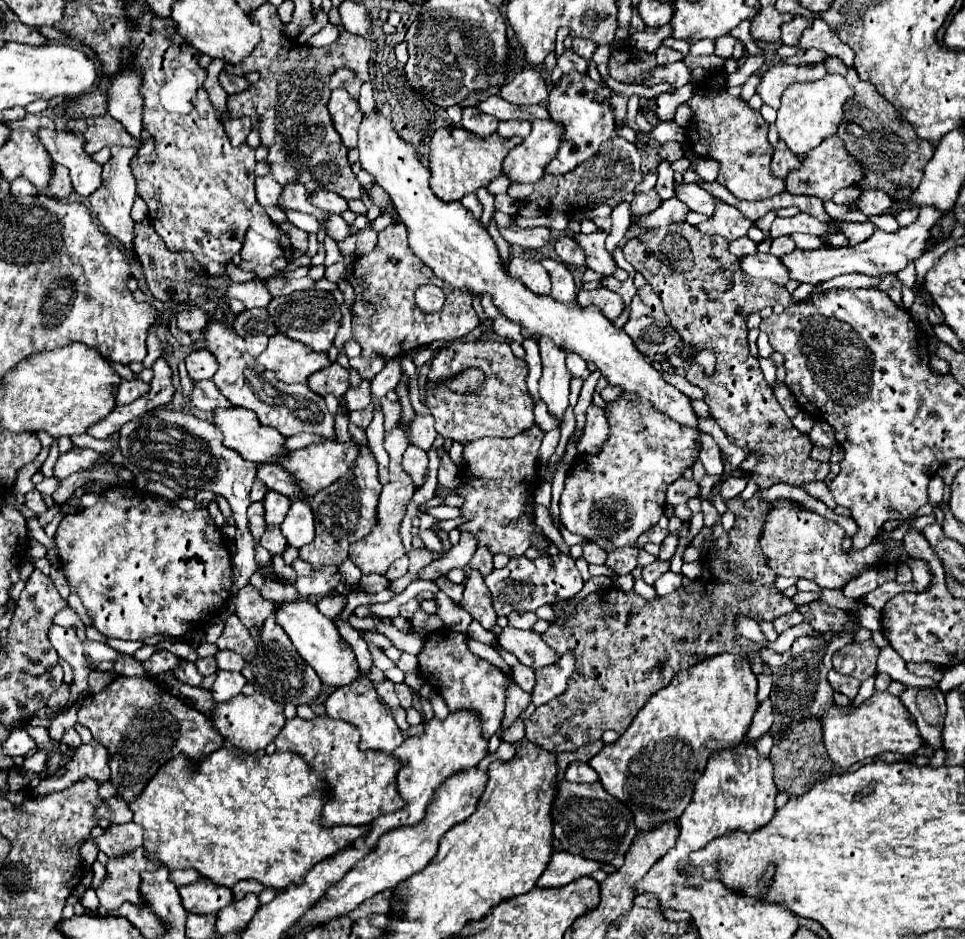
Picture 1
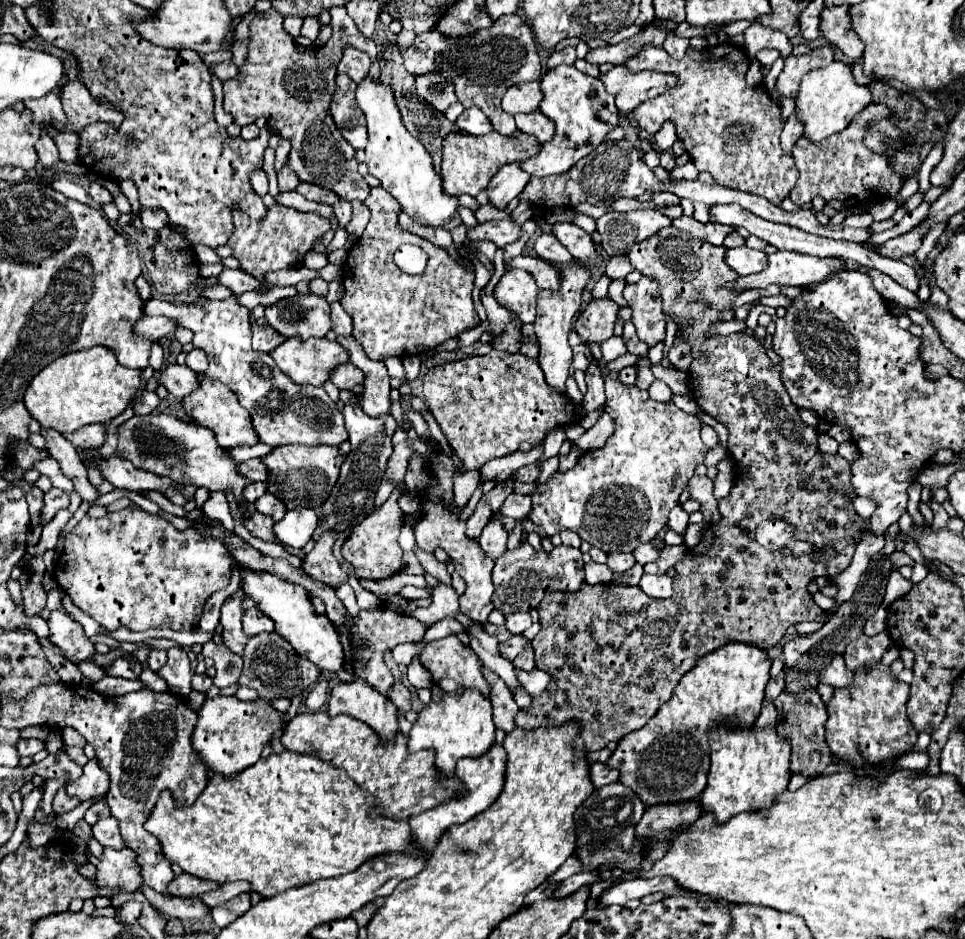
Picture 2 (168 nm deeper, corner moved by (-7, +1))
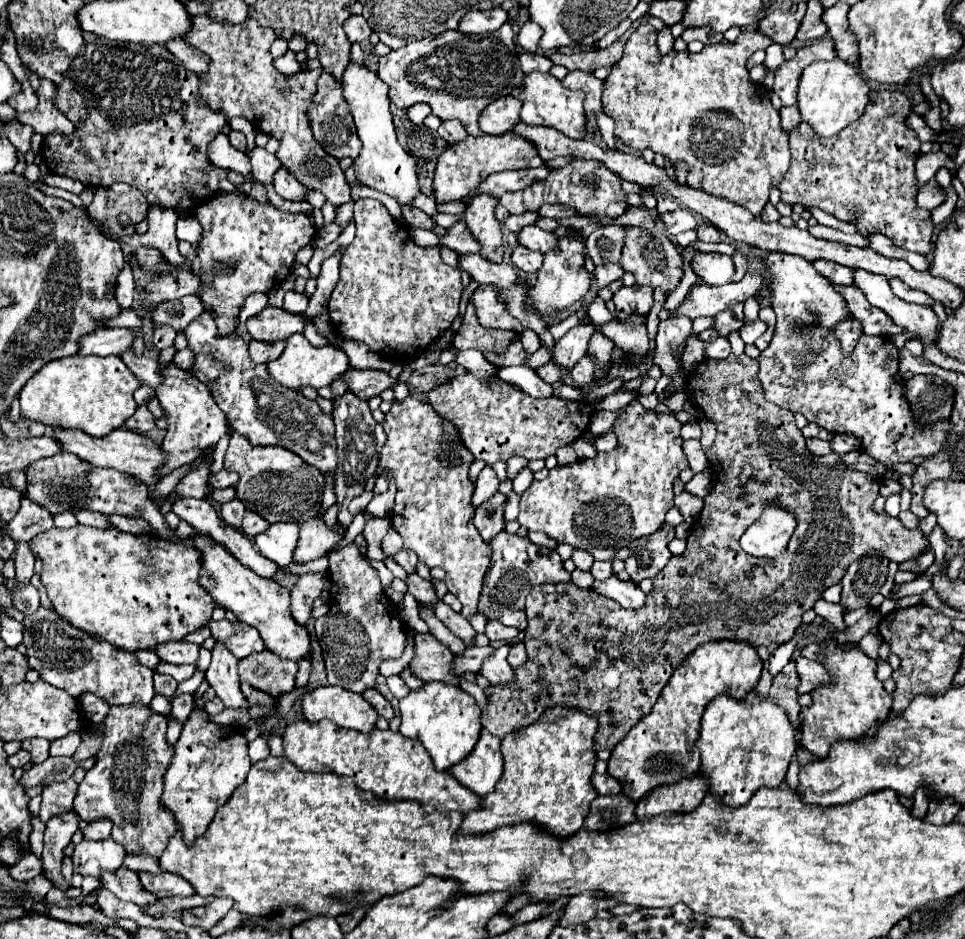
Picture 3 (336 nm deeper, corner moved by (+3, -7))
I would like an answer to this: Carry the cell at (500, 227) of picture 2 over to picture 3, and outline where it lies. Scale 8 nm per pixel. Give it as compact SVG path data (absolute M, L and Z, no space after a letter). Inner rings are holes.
M462 220L448 228L448 234L440 238L440 244L452 248L456 254L478 254L478 248L482 248L478 240L470 236L470 230L466 228L466 224L462 224Z

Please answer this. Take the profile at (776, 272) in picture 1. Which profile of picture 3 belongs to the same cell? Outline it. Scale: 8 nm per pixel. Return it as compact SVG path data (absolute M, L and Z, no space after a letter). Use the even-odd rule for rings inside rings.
M708 252L708 254L696 254L692 258L692 266L694 266L694 272L706 284L714 284L714 286L732 282L732 276L734 276L734 270L736 270L732 256L712 254L712 252Z

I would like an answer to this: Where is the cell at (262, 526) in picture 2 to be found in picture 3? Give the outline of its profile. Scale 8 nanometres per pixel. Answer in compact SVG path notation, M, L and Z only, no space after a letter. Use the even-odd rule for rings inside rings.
M232 500L228 504L222 504L222 520L232 526L232 528L240 528L242 524L242 516L244 516L244 504L240 500Z

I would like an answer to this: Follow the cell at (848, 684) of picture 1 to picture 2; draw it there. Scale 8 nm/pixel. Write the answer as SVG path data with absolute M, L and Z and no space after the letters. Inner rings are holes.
M836 656L822 672L820 672L820 682L828 684L832 688L846 688L852 680L852 672L846 668L844 658Z

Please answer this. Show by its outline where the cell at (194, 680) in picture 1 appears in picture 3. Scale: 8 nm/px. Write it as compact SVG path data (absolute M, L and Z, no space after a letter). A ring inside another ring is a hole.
M138 650L136 656L138 656L138 660L140 660L144 666L148 666L148 668L152 668L152 670L162 662L162 660L158 658L158 654L156 654L156 652L150 652L150 650Z

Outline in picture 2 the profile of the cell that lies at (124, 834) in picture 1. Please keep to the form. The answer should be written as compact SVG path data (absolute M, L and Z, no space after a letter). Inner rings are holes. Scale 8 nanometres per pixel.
M102 818L92 826L92 836L106 848L124 848L124 840L118 830L116 818Z

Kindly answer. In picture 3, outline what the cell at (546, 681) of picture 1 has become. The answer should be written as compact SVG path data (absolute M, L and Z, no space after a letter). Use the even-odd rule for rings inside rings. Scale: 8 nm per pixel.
M506 644L502 648L498 648L494 652L494 656L490 656L484 664L482 664L482 670L480 670L480 676L488 678L490 684L514 684L515 675L513 669L509 664L500 664L500 662L506 662L506 656L510 652L512 644Z

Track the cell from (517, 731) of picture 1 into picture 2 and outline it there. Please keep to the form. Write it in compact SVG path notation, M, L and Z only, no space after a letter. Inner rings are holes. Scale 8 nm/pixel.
M482 668L482 676L490 684L490 696L488 700L492 702L494 708L494 724L506 732L512 732L516 728L514 724L514 714L520 710L510 694L510 688L488 668Z

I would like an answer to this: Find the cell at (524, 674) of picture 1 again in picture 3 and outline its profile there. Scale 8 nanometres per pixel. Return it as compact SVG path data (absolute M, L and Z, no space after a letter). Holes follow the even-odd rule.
M522 642L512 646L512 650L508 654L508 662L510 662L512 668L520 668L522 664L526 664L526 648L524 648Z

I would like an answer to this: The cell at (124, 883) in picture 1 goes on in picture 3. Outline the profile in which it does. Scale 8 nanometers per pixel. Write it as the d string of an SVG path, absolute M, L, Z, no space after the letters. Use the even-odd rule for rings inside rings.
M112 838L100 840L100 842L90 842L82 840L80 844L74 846L74 872L80 876L94 876L100 878L102 872L116 872L126 854L120 844L116 844Z

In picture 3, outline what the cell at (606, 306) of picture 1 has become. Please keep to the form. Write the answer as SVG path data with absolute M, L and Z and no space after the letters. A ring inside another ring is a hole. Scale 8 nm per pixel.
M590 322L568 330L568 334L556 342L552 360L566 368L574 368L574 364L588 354L588 342L592 334L594 334L594 326Z

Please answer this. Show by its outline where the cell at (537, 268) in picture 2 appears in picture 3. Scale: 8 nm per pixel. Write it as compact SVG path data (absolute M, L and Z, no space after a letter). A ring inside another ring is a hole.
M480 254L460 256L458 260L462 270L466 270L472 276L472 280L476 280L478 284L494 284L498 288L510 288L520 282L520 276L510 264L504 264L504 262L494 264Z

